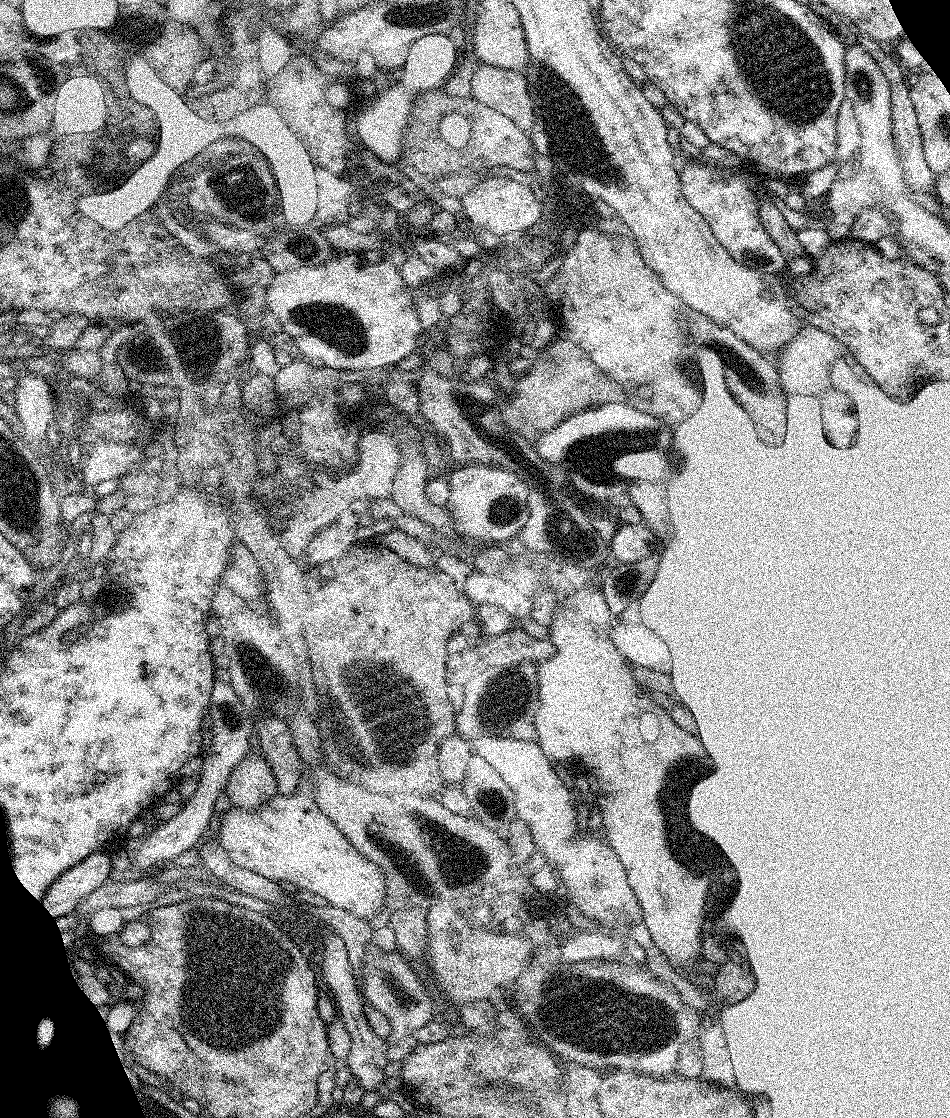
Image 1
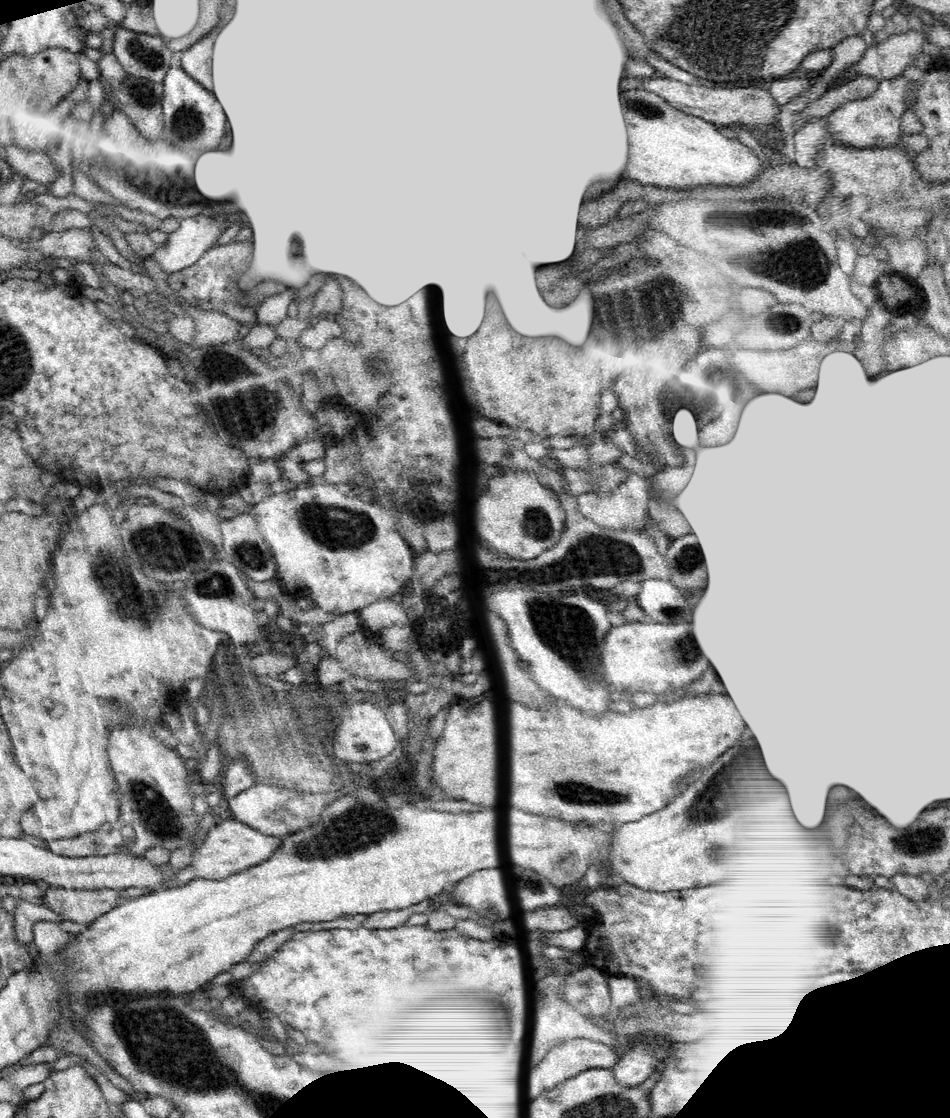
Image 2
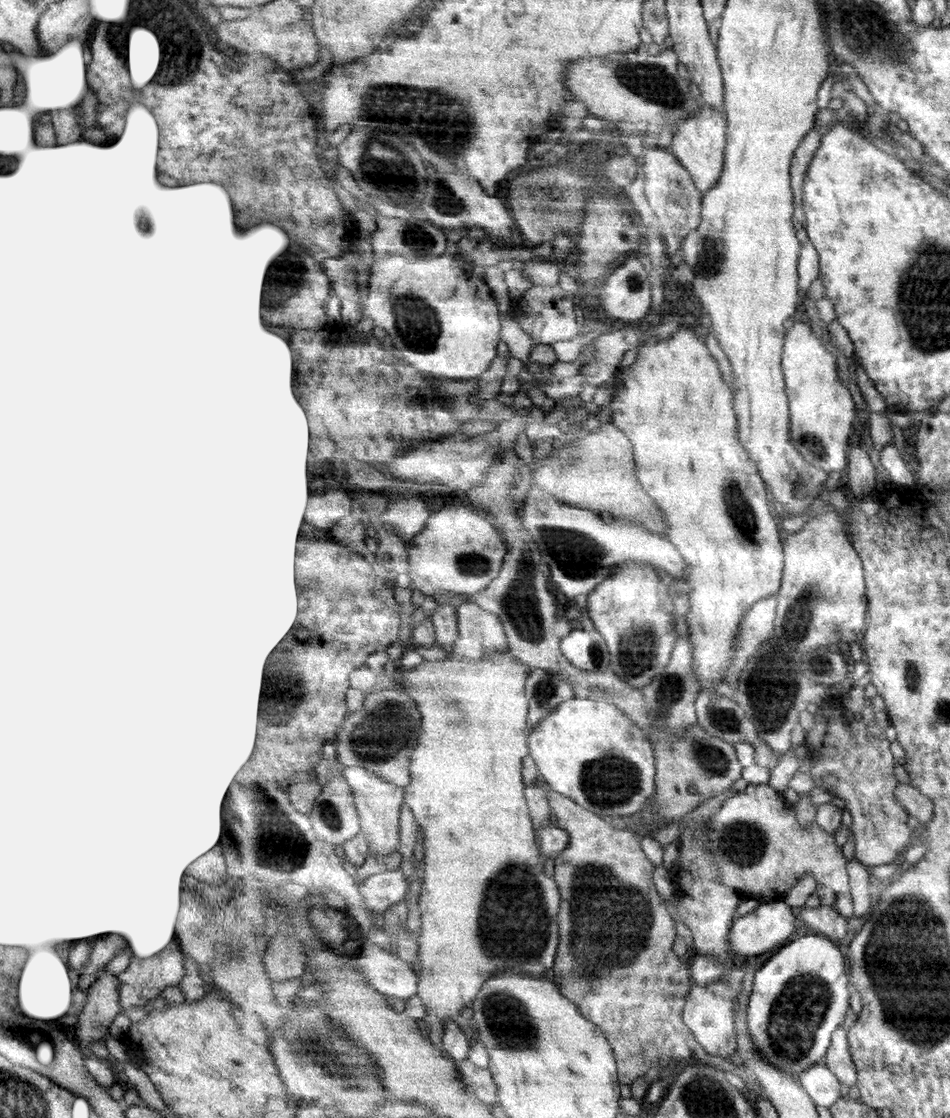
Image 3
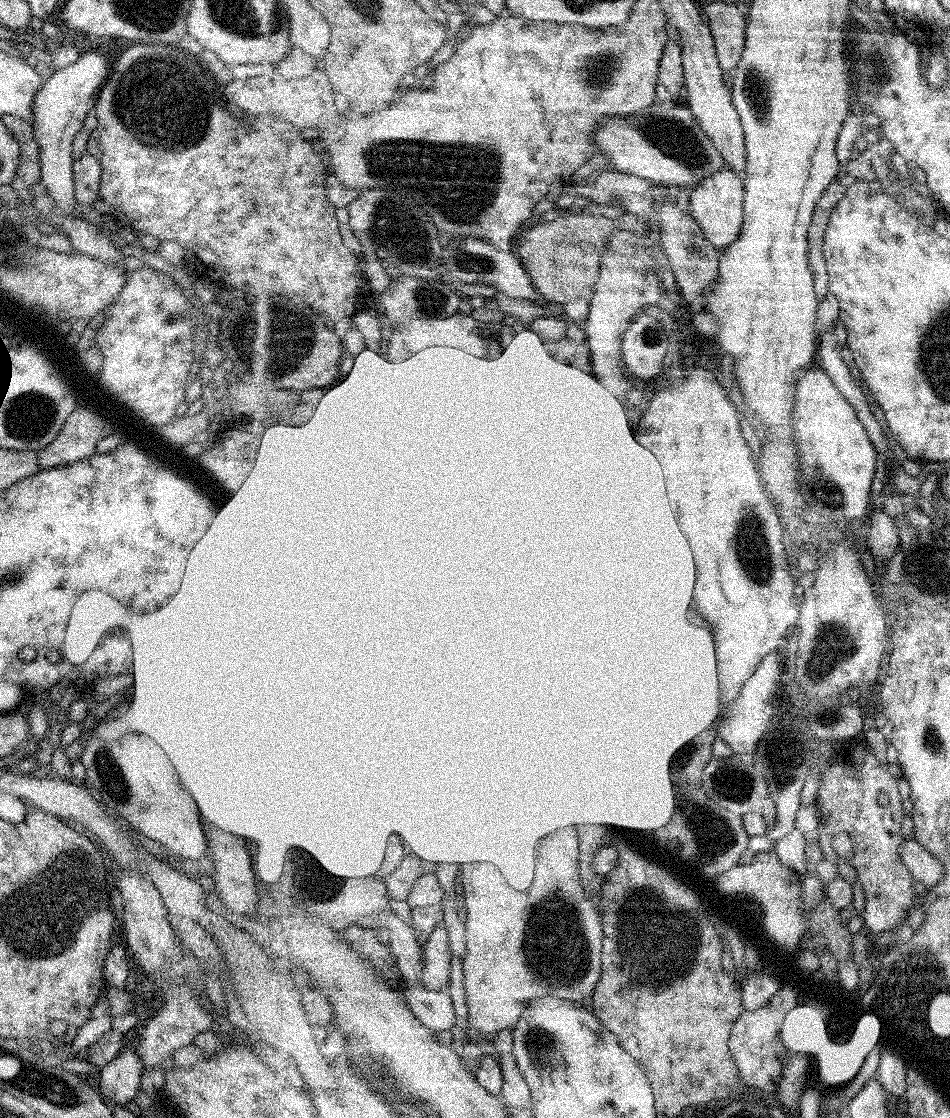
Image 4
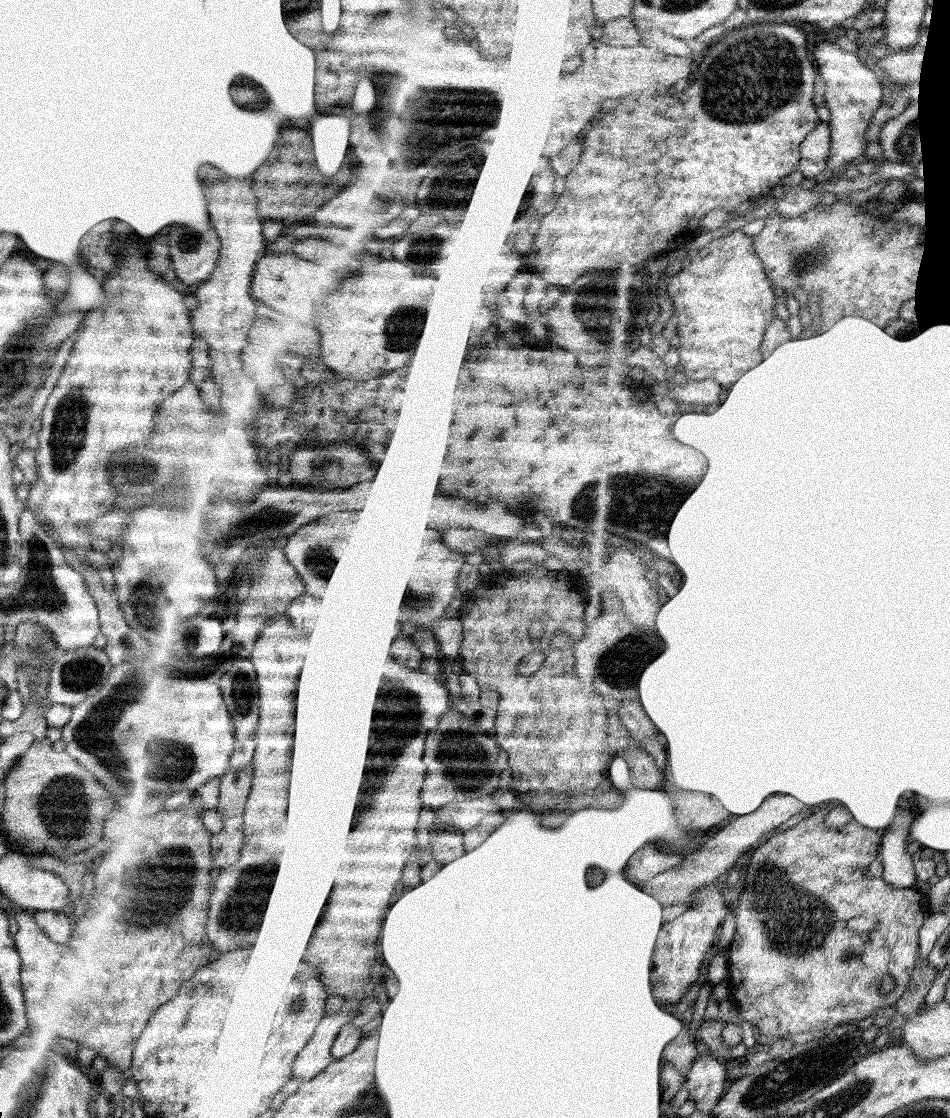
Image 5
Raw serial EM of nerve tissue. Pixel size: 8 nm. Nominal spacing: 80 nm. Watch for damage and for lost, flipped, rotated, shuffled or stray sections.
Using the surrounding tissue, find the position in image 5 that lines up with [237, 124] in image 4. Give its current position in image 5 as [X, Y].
[675, 98]

